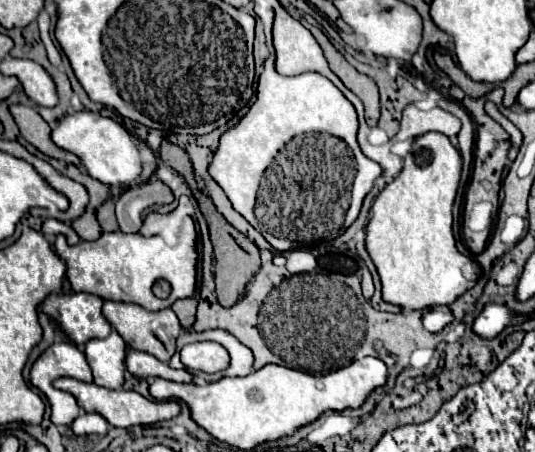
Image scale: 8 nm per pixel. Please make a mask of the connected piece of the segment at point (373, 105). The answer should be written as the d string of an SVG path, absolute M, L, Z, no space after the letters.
M320 37L320 45L322 45L322 51L330 63L330 69L340 77L340 81L354 93L362 99L364 103L364 109L366 109L366 123L370 127L376 127L378 125L378 119L380 119L380 97L378 97L378 87L376 83L368 77L368 75L362 75L358 73L344 57L342 53L338 53L334 49L334 45L330 41L324 41L324 37Z

